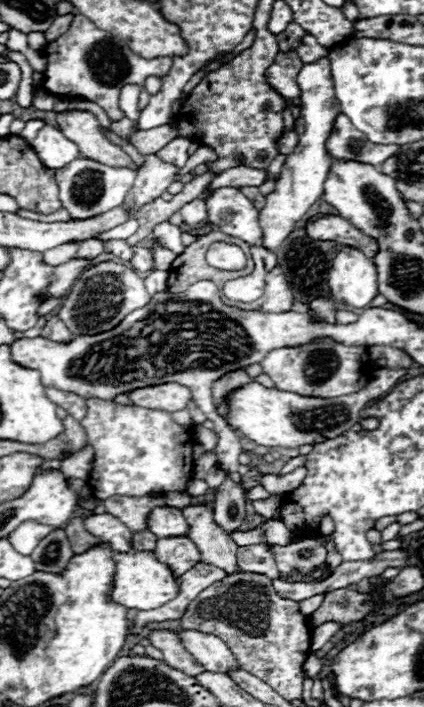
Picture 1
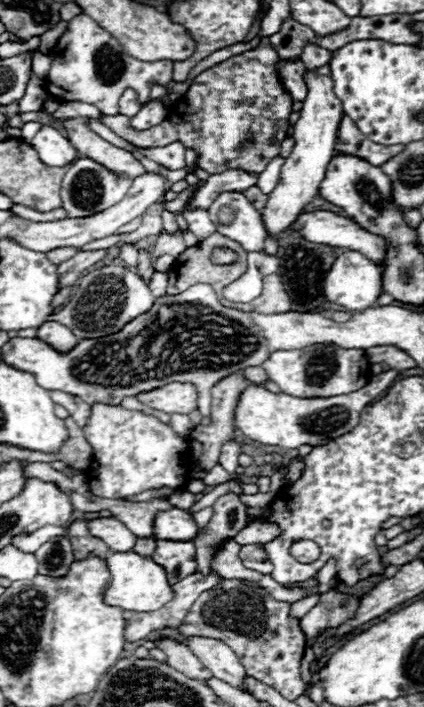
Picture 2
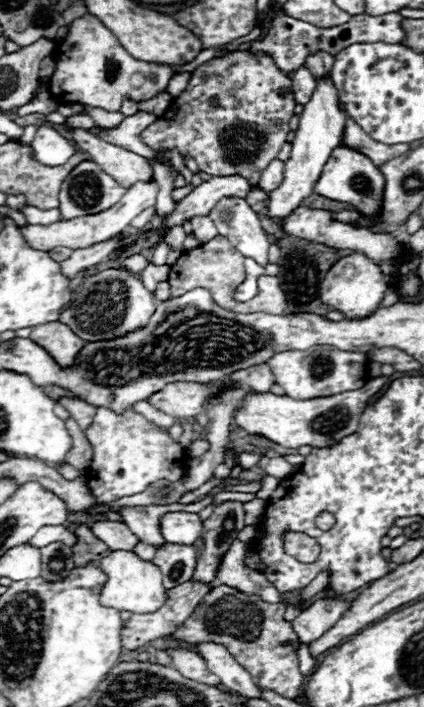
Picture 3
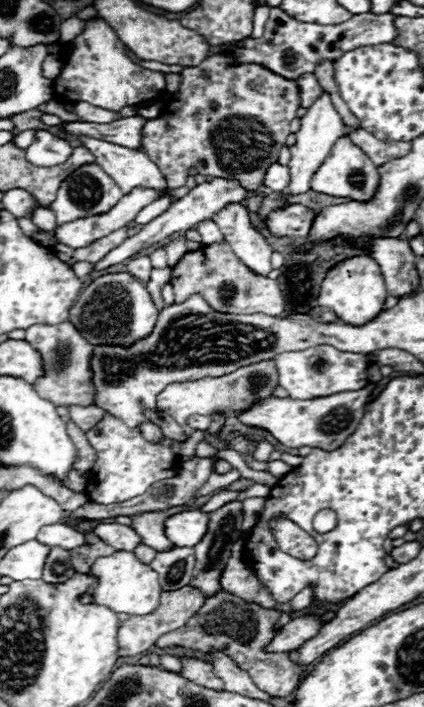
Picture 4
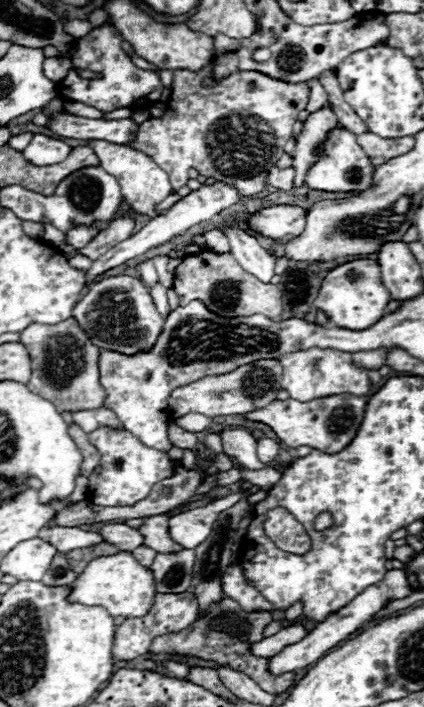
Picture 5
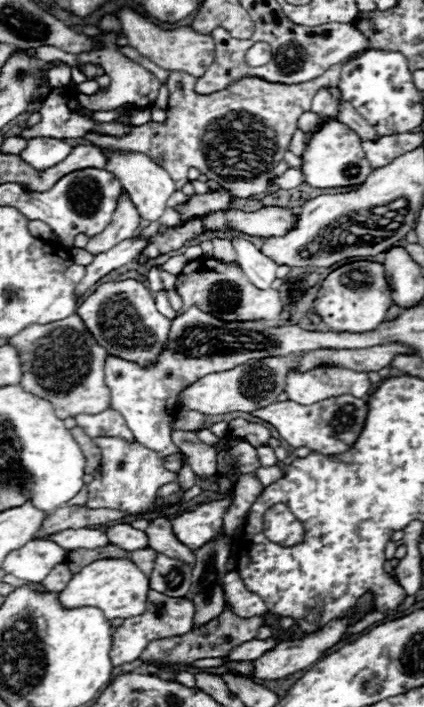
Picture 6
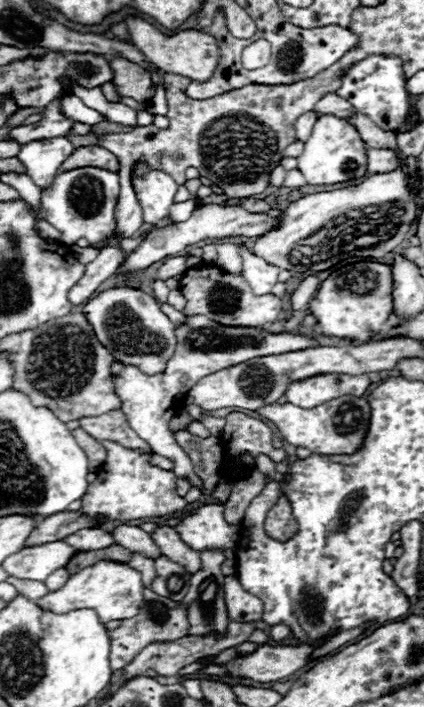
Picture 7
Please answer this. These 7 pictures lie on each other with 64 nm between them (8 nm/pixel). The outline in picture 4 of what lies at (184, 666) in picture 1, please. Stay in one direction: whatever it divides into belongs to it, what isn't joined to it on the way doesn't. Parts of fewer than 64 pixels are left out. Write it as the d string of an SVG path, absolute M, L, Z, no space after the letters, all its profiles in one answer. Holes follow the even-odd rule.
M182 658L182 676L196 682L198 686L212 688L212 690L224 690L224 682L214 674L212 666L202 660Z

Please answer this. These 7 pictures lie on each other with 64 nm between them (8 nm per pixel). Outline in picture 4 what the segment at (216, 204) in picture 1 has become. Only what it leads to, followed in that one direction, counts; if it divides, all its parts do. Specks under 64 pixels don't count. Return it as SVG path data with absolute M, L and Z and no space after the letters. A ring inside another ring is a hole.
M242 202L226 206L224 210L220 210L220 214L214 214L212 220L220 226L220 232L224 234L226 242L244 266L248 266L258 276L270 274L272 248L250 222Z

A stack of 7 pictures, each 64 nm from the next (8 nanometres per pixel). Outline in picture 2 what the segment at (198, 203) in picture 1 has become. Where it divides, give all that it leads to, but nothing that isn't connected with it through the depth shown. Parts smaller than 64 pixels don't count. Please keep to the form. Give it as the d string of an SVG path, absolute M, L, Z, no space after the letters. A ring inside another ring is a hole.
M186 210L184 218L188 220L188 230L194 232L198 240L204 240L204 238L208 238L210 234L216 232L216 226L210 220L210 216L208 216L206 210L192 210L192 212Z

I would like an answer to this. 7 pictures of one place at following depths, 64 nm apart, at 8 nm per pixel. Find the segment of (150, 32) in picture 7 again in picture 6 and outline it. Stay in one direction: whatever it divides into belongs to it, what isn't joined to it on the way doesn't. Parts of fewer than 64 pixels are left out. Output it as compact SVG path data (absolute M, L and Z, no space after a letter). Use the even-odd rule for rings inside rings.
M122 8L118 12L118 20L122 22L122 34L128 38L128 44L134 46L142 56L150 58L154 64L158 64L164 70L188 72L196 78L202 78L214 62L216 48L214 48L214 38L210 34L200 34L190 26L182 26L176 30L162 30L130 8Z

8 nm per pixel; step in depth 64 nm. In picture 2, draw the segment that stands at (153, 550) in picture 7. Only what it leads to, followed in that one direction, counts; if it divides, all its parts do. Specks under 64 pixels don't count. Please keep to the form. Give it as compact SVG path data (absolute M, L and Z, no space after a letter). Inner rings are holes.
M96 518L86 524L90 534L104 540L112 552L130 552L134 548L136 536L116 518Z

